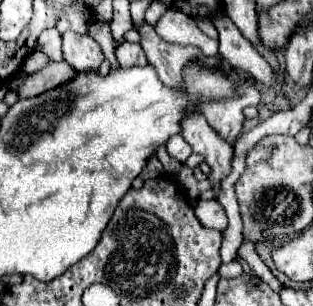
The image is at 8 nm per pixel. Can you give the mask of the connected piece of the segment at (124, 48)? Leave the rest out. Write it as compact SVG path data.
M122 42L116 48L116 58L118 58L120 66L134 66L134 64L144 66L148 62L142 46L140 44L130 44L130 42Z

